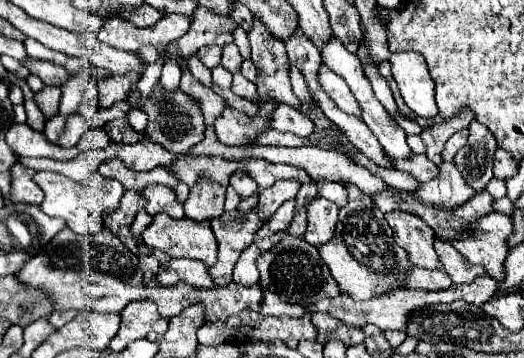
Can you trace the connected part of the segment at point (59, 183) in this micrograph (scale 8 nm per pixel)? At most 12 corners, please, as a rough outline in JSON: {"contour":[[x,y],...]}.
{"contour":[[37,172],[41,210],[75,234],[97,234],[125,188],[95,174]]}

